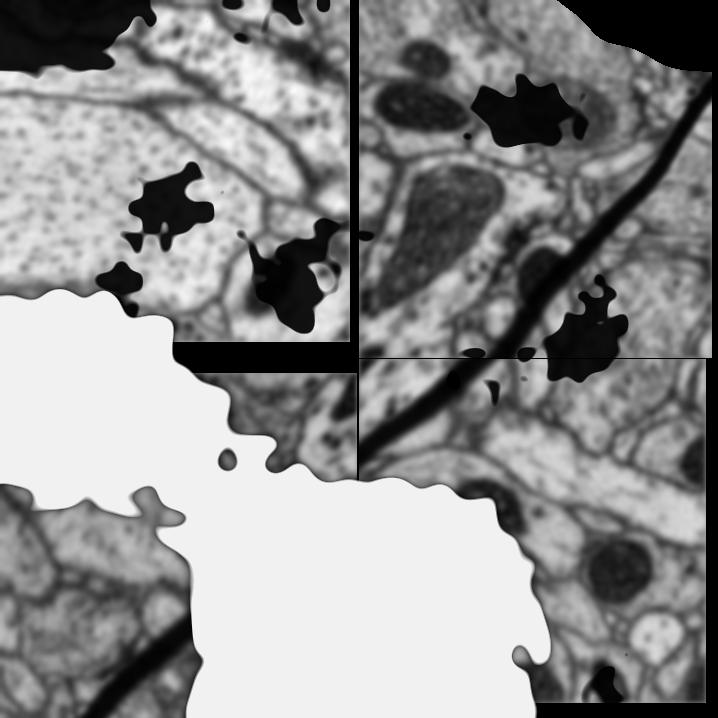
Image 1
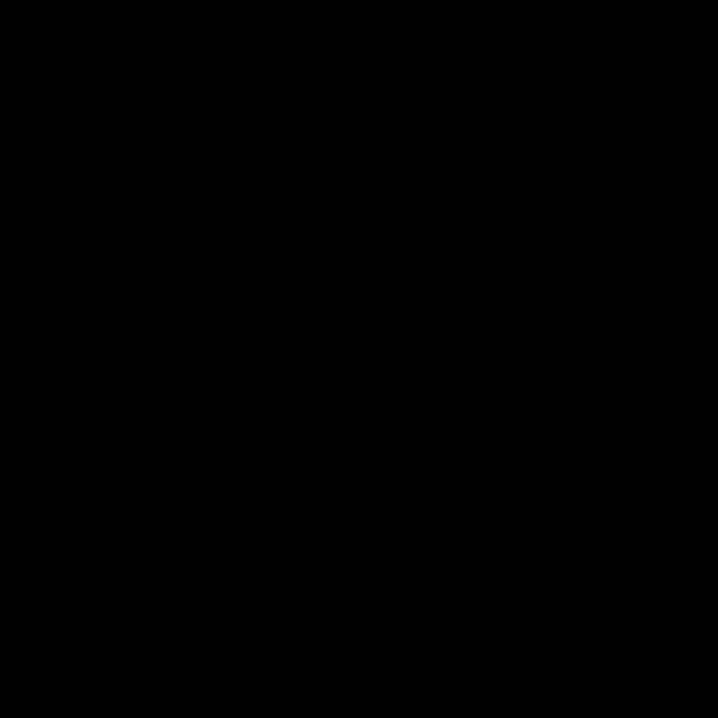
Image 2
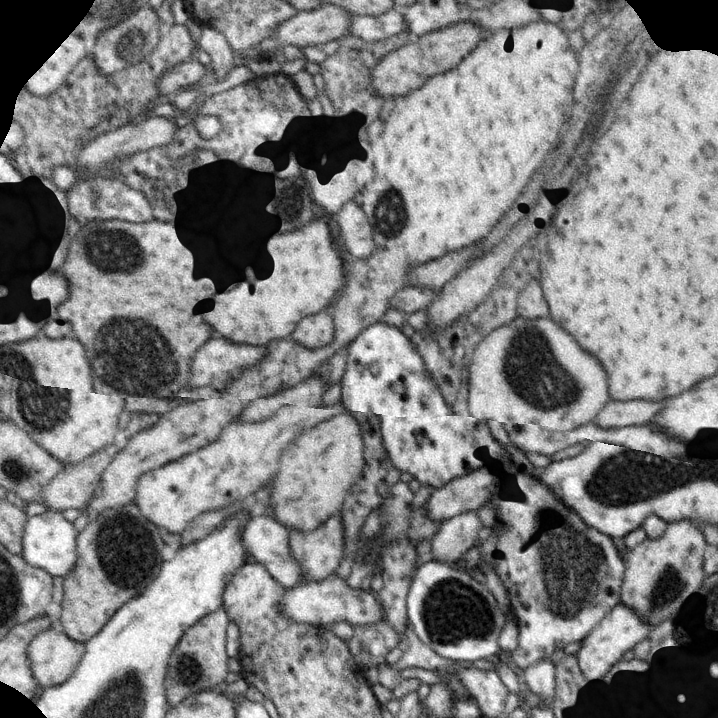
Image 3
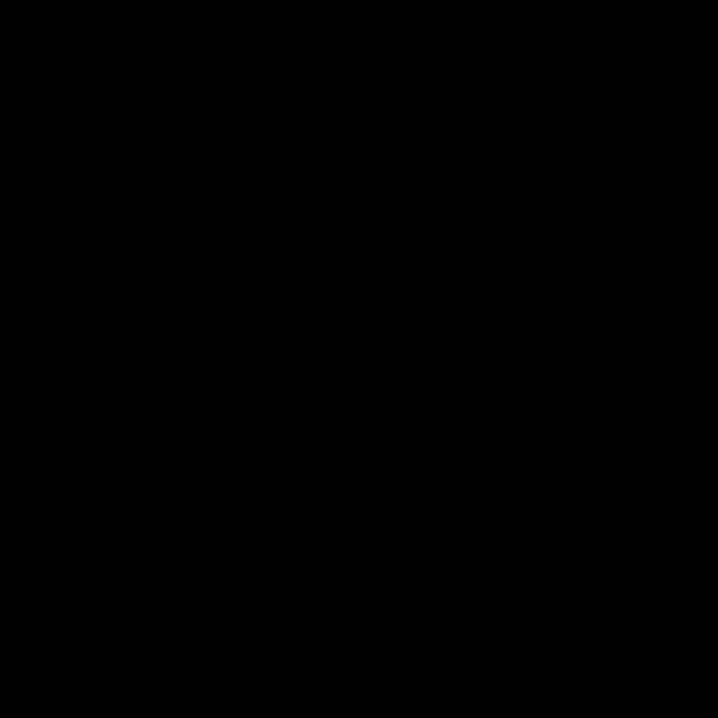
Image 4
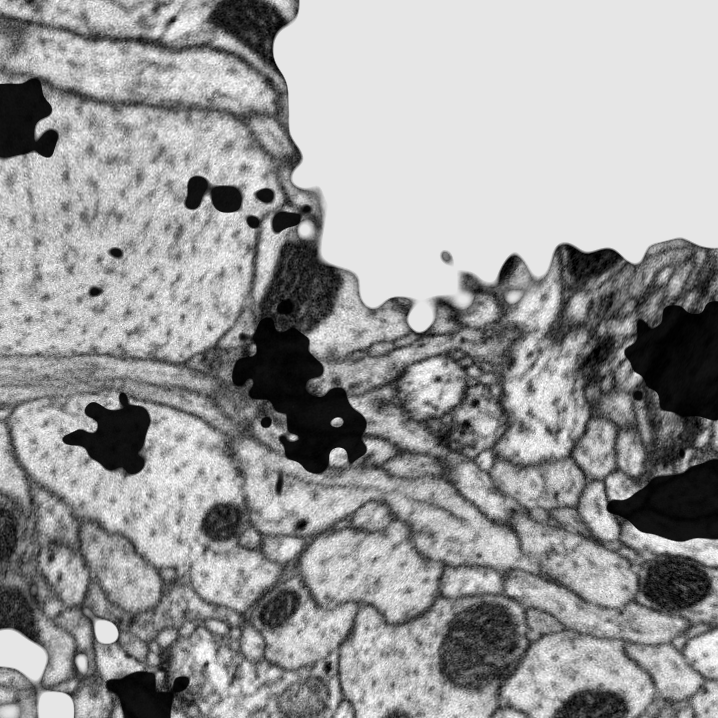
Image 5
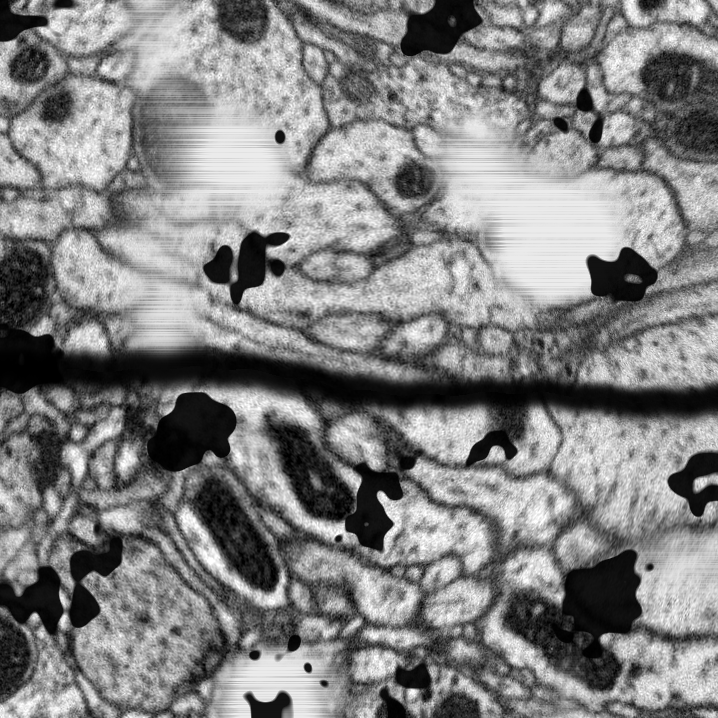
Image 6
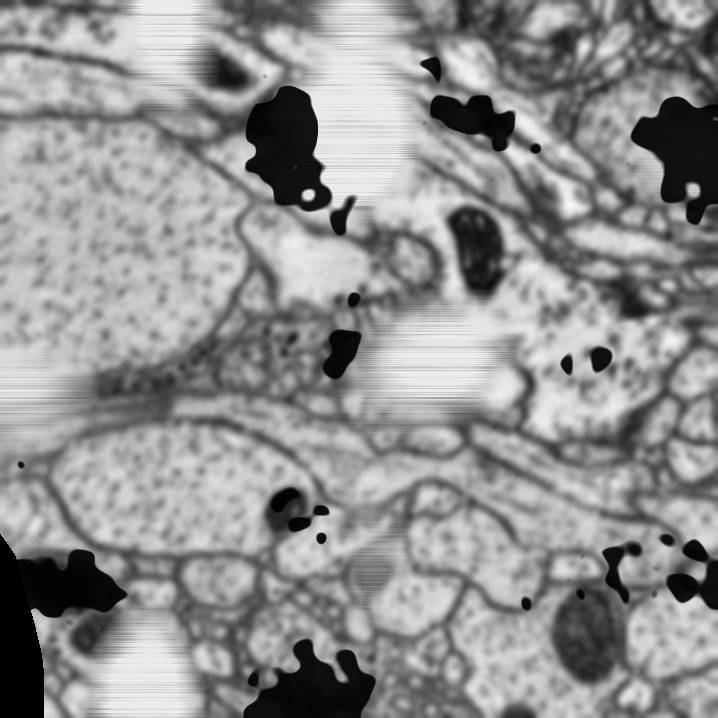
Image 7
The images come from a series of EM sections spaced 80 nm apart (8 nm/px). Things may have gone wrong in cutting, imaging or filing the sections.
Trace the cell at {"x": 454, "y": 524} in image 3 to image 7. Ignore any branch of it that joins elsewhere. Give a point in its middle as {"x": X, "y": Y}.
{"x": 413, "y": 261}

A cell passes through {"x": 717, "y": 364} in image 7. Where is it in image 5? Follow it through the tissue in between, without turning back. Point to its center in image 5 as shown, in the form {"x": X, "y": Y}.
{"x": 595, "y": 456}

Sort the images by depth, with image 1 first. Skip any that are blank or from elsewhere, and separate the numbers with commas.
1, 3, 5, 6, 7

